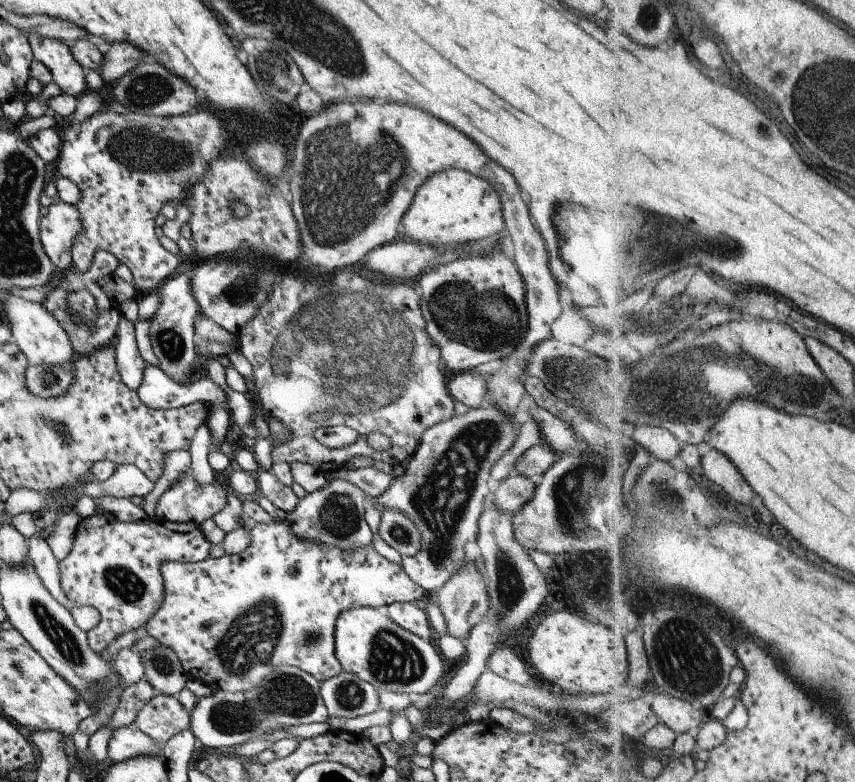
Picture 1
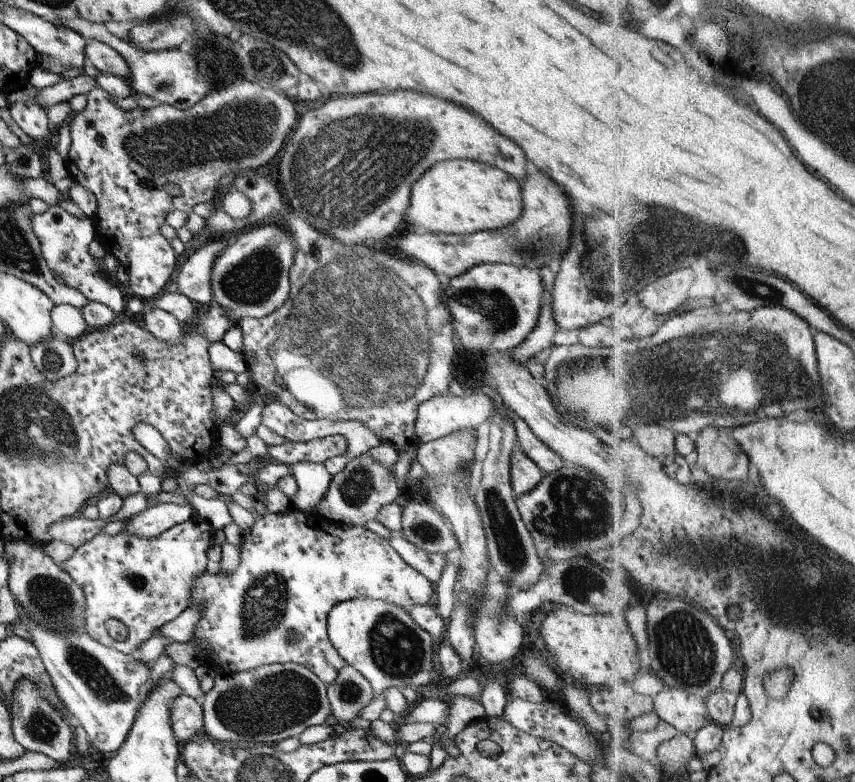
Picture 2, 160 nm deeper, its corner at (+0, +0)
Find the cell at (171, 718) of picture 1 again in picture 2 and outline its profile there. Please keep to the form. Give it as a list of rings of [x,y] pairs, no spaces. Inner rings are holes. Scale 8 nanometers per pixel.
[[[187,695],[173,699],[170,710],[170,727],[179,744],[195,738],[203,730],[202,706],[199,700]]]

